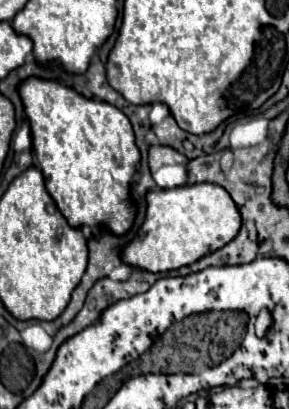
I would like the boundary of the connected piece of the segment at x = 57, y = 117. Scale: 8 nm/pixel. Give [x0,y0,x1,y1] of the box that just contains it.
[18,78,140,236]

